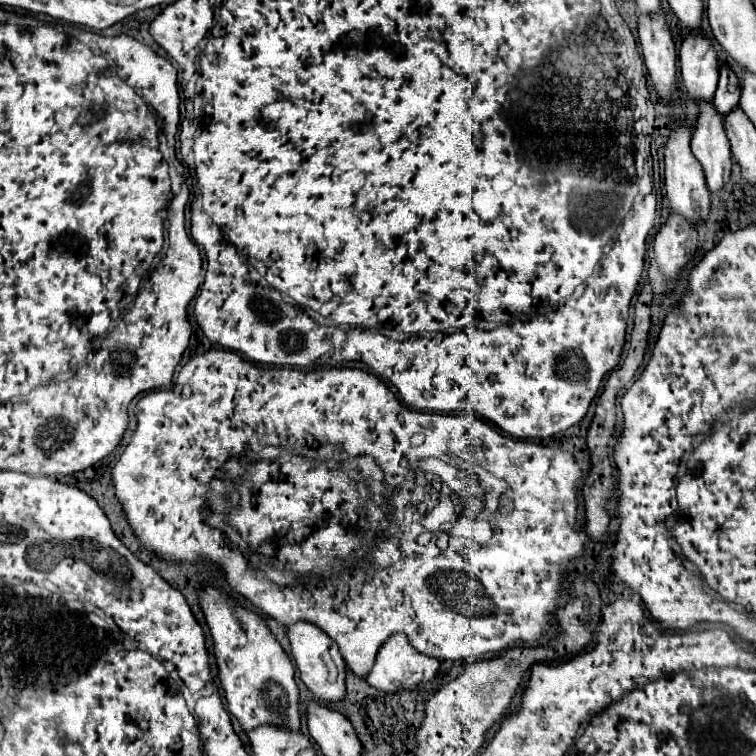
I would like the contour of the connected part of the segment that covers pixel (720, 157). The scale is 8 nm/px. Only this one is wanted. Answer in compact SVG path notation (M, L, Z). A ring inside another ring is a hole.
M701 104L699 110L701 116L691 138L691 150L703 168L709 194L719 194L731 178L733 158L729 140L723 130L723 118L715 112L713 104Z

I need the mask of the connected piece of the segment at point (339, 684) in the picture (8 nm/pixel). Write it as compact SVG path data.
M293 624L287 630L287 636L291 640L291 652L295 658L295 664L301 672L301 680L303 684L313 692L315 700L321 704L333 704L333 702L341 702L345 698L345 662L339 654L337 644L321 630L315 628L313 624Z

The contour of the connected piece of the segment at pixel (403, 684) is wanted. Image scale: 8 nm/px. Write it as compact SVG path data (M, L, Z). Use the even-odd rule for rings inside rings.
M391 636L379 650L373 670L367 676L367 682L383 692L401 692L401 690L415 690L421 682L431 682L439 672L439 662L435 658L429 658L415 648L409 646L405 636Z

